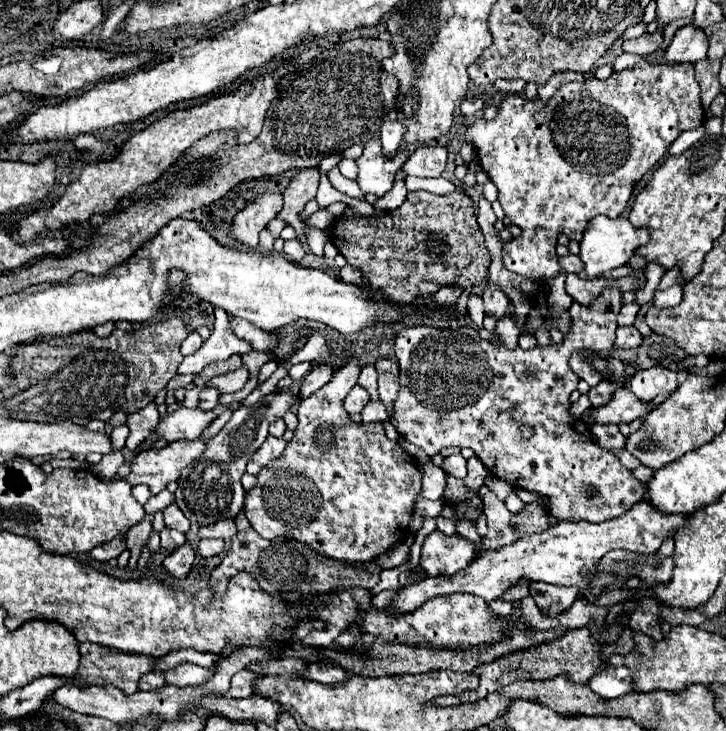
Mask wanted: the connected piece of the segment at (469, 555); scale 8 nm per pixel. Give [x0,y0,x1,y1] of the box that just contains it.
[420,530,480,578]

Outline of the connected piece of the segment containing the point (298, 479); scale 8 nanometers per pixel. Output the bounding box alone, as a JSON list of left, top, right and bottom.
[246,358,422,562]

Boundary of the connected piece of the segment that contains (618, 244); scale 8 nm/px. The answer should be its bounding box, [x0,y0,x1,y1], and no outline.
[580,216,648,280]

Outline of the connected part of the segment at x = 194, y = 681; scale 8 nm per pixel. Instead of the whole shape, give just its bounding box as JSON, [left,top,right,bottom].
[164,664,212,688]

